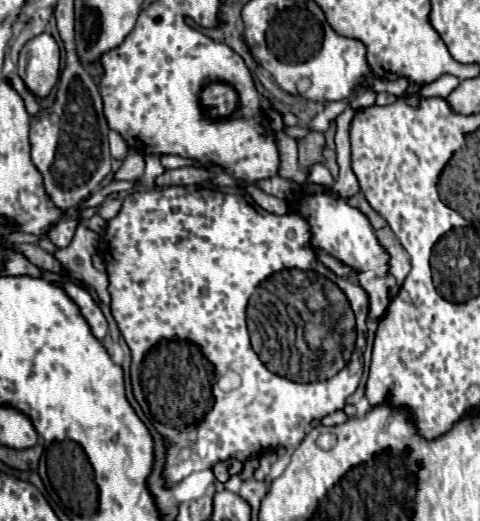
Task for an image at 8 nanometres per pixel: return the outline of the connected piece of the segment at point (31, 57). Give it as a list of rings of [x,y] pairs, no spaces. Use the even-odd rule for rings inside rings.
[[[47,32],[29,40],[19,54],[19,76],[25,86],[45,98],[59,80],[59,46]]]

